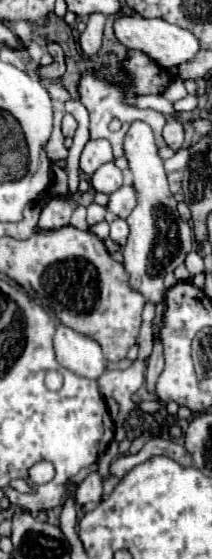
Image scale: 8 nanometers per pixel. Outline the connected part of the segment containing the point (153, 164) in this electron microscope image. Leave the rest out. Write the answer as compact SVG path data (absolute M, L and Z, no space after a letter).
M134 122L124 138L124 156L132 172L132 186L136 188L136 208L126 218L130 236L124 246L124 266L130 274L130 286L142 292L152 302L162 302L166 286L164 276L174 272L192 250L192 230L188 222L182 222L176 210L176 198L168 188L164 160L158 154L154 132L144 122Z

